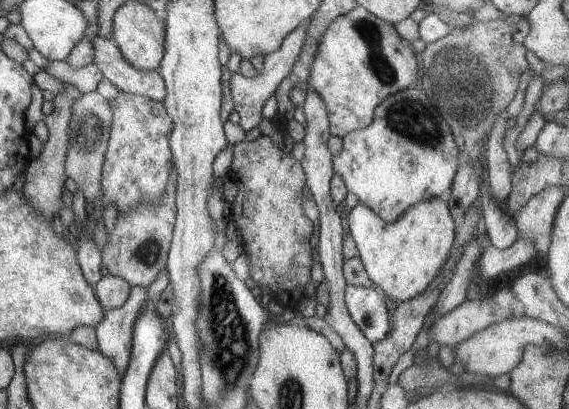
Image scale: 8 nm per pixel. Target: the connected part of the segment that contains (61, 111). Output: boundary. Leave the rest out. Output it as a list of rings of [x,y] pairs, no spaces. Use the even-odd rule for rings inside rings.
[[[64,83],[64,91],[53,97],[52,105],[54,111],[43,117],[43,122],[48,128],[48,141],[42,146],[41,153],[37,158],[30,159],[25,166],[25,181],[22,193],[30,205],[42,214],[42,217],[50,222],[58,215],[59,209],[63,206],[60,200],[61,187],[64,187],[64,150],[68,138],[68,124],[70,123],[70,106],[80,97],[75,87]]]

